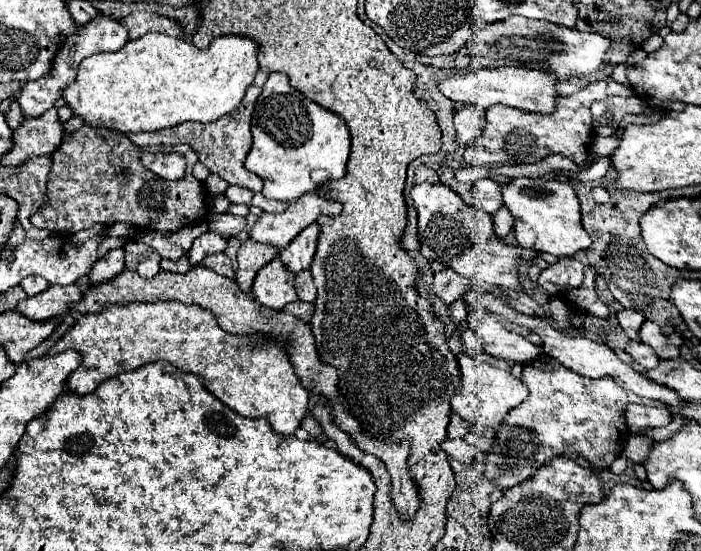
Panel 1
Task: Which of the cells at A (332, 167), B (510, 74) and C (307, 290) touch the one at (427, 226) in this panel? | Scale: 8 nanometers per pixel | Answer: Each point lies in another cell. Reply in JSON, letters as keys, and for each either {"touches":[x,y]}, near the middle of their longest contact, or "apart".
{"A":"apart","B":"apart","C":"apart"}

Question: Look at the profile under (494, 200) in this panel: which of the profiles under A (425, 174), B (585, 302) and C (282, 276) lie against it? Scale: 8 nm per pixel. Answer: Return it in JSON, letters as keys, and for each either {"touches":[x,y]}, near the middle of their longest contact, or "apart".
{"A":"apart","B":"apart","C":"apart"}

